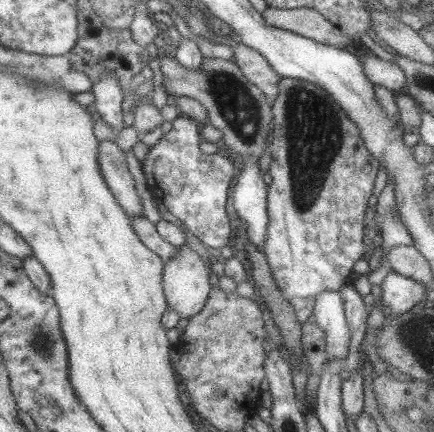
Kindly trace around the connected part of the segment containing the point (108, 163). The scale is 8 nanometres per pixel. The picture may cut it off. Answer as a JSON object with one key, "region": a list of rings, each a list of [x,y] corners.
{"region":[[[106,140],[102,142],[100,158],[107,182],[125,210],[132,217],[145,216],[145,204],[137,190],[135,176],[131,174],[127,152],[117,142]]]}

